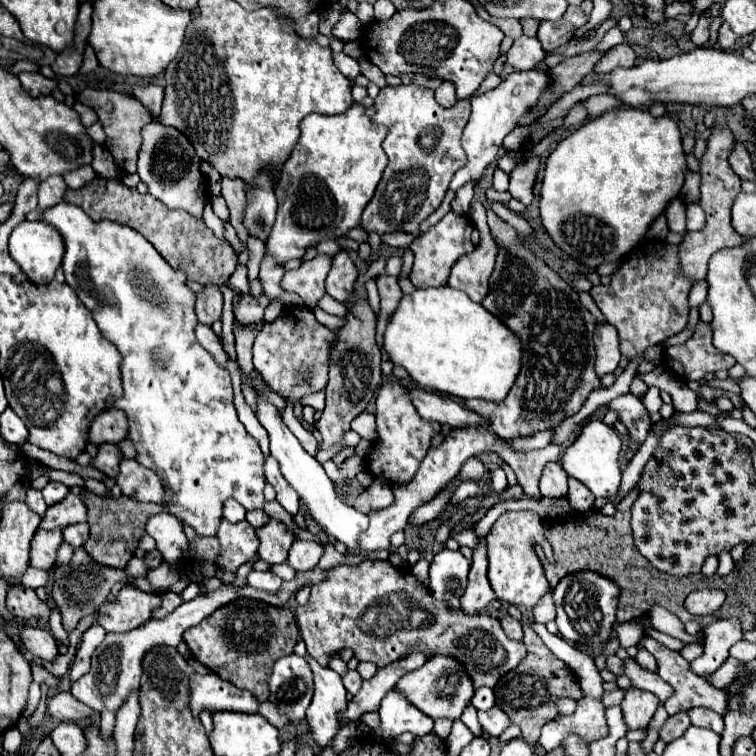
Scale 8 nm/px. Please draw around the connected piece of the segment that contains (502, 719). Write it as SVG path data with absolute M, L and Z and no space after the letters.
M491 707L491 711L479 711L477 715L485 735L489 737L499 737L511 725L509 717L499 707Z

